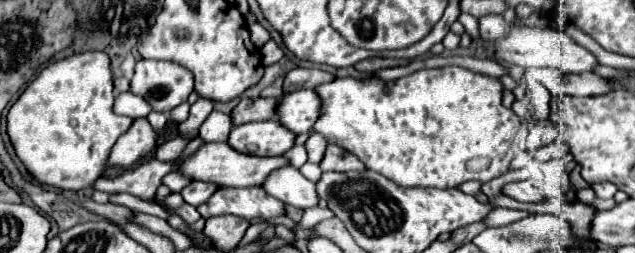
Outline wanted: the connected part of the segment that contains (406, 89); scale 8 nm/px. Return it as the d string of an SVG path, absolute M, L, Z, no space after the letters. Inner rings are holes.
M445 66L419 70L411 76L391 82L375 78L337 78L333 82L321 84L315 90L323 98L323 116L319 122L315 122L313 128L323 134L329 144L337 144L353 152L369 170L383 174L395 184L455 188L467 180L479 180L485 184L509 170L511 144L521 128L521 120L513 114L513 110L501 106L503 84L497 78L477 74L461 66ZM493 124L519 126L499 126L493 138Z

